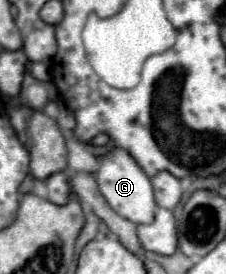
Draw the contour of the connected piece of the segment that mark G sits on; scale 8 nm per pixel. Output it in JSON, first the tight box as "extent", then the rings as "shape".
{"extent":[96,149,156,225],"shape":[[[112,149],[108,155],[98,157],[98,161],[100,161],[100,169],[96,171],[96,181],[100,193],[110,203],[110,207],[114,207],[118,215],[130,219],[134,225],[150,223],[150,219],[154,219],[154,207],[156,207],[150,177],[138,167],[138,163],[124,149]]]}

